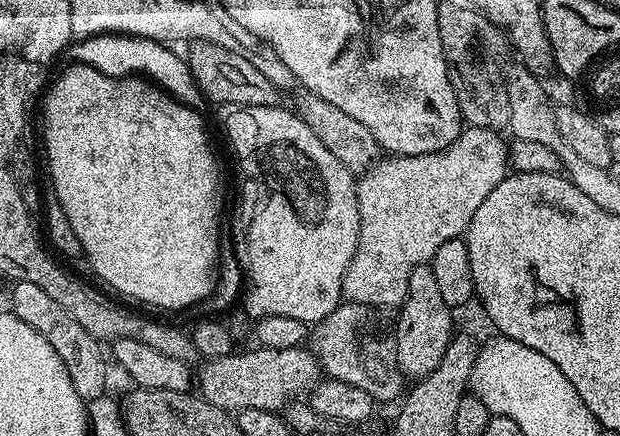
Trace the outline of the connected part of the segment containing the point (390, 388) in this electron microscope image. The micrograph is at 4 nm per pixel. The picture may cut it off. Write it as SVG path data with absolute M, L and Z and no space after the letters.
M341 301L334 312L330 312L330 316L315 323L310 334L310 349L327 377L342 380L342 384L354 384L354 388L362 388L362 392L370 392L377 403L395 403L405 389L406 379L400 372L389 343L387 346L372 331L372 318L368 314L371 314L369 307L359 306L357 302Z

